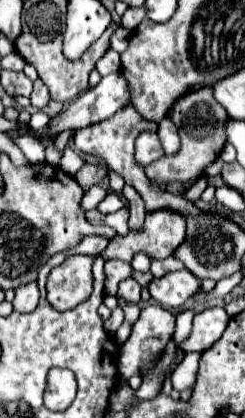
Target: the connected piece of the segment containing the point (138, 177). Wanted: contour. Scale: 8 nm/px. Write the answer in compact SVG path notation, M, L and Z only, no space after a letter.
M127 106L127 108L119 110L115 116L111 116L109 120L91 124L91 126L81 128L81 130L75 130L73 142L75 142L75 148L77 148L79 152L99 156L101 160L105 160L105 164L107 164L109 168L113 168L115 172L119 172L119 174L125 178L125 182L133 184L133 186L139 190L139 194L141 194L141 198L143 198L143 202L145 202L145 210L171 208L171 210L181 212L181 214L185 214L185 216L187 216L187 214L199 214L201 210L199 210L195 204L191 204L191 202L187 202L187 200L183 200L183 198L179 198L179 196L175 196L175 194L163 192L163 190L159 190L159 186L151 184L151 182L147 180L147 176L143 174L143 168L135 162L135 158L133 158L135 138L137 138L141 132L155 132L155 130L157 130L157 124L155 124L155 122L143 120L143 118L137 114L137 110L135 110L133 106Z

